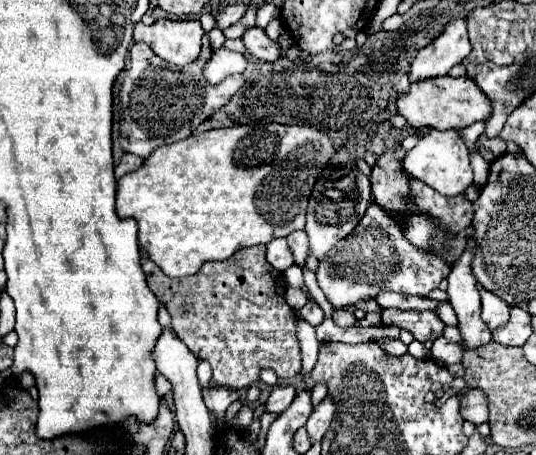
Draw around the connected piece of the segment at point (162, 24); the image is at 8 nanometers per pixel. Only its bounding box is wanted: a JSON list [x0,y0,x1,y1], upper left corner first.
[135,20,205,66]

